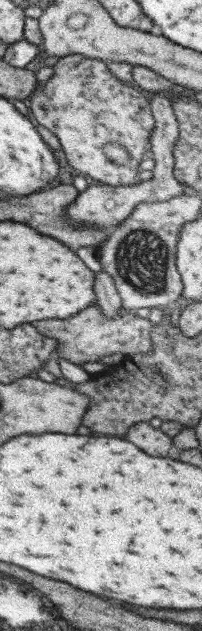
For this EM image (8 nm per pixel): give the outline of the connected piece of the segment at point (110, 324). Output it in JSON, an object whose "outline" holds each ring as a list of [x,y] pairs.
{"outline":[[[91,306],[91,308],[79,312],[77,316],[71,316],[67,320],[43,320],[43,322],[37,322],[37,330],[41,334],[45,334],[45,336],[51,336],[58,342],[56,352],[59,357],[65,358],[65,360],[73,364],[82,365],[85,362],[98,362],[103,356],[117,354],[117,352],[121,352],[124,355],[146,354],[146,352],[150,352],[152,350],[151,329],[153,325],[148,318],[141,318],[137,316],[135,310],[129,310],[123,306],[114,317],[108,317],[99,308]]]}

